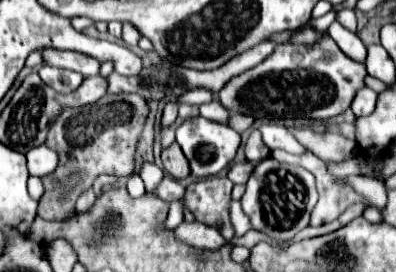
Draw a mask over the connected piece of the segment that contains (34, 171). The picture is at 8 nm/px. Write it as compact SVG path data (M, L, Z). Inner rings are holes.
M40 145L40 147L34 147L26 153L28 157L28 171L30 175L36 175L36 177L44 177L48 173L52 173L58 165L58 155L48 149L46 145Z

